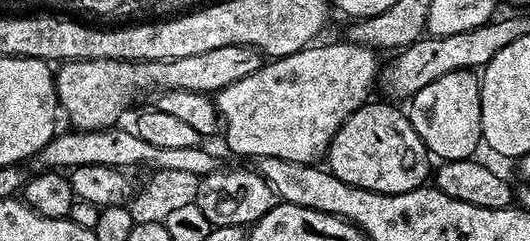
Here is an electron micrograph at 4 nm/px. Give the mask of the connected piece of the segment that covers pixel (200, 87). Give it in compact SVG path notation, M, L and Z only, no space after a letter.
M234 45L233 47L217 47L213 51L204 51L202 55L189 55L185 59L172 61L110 61L97 59L96 61L68 61L58 66L54 74L55 95L57 105L71 116L71 125L77 129L106 129L114 126L115 121L142 93L154 94L165 89L184 89L197 91L208 95L218 94L219 90L237 83L237 79L245 79L245 75L253 75L265 63L264 54L248 45Z

